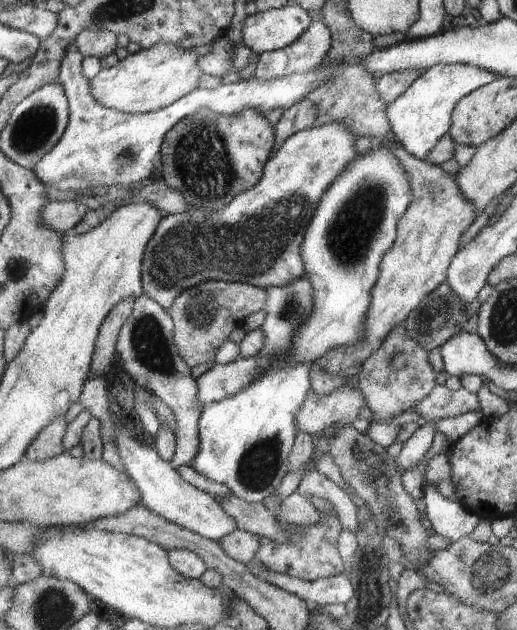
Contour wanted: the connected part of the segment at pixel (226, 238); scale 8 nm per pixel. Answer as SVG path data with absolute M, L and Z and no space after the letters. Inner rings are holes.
M335 122L321 127L314 126L311 129L302 131L291 139L288 139L288 142L284 144L282 150L276 151L274 156L268 161L263 179L254 188L239 194L229 207L220 209L219 211L204 212L202 209L194 208L187 213L166 215L166 218L160 225L159 231L155 234L155 238L152 239L152 242L147 248L147 255L145 256L143 266L145 295L156 300L156 302L159 305L162 305L166 310L170 310L183 292L189 291L190 289L196 288L197 286L212 280L248 283L267 289L270 287L290 287L291 284L298 283L299 280L302 280L307 276L307 268L305 267L305 260L303 257L303 244L307 238L310 225L316 216L317 208L320 201L323 199L323 196L327 194L327 190L336 182L336 179L342 176L343 172L349 167L349 164L354 162L354 160L360 156L357 148L359 138L359 135L347 127L347 123Z

